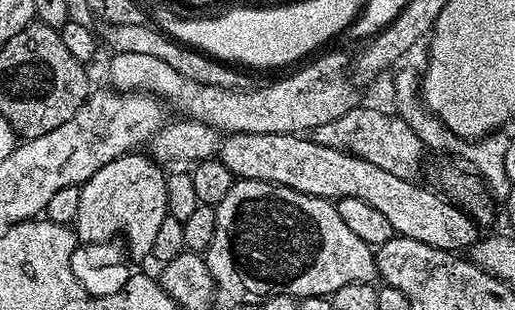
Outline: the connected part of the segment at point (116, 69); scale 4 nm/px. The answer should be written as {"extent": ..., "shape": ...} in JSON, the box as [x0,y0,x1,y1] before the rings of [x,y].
{"extent":[109,52,360,134],"shape":[[[124,52],[114,54],[110,62],[109,85],[119,92],[145,92],[155,99],[161,100],[167,107],[175,106],[179,115],[185,116],[192,122],[203,122],[212,129],[226,134],[302,134],[313,132],[320,124],[328,124],[344,112],[359,105],[360,98],[354,95],[354,86],[346,75],[348,70],[348,58],[342,54],[326,54],[323,58],[315,57],[315,62],[307,61],[307,66],[299,65],[291,78],[282,78],[279,82],[270,82],[259,90],[242,90],[243,88],[216,88],[205,86],[196,80],[188,80],[188,76],[180,76],[176,68],[170,67],[164,60],[156,60],[156,56],[144,56],[137,52]]]}

